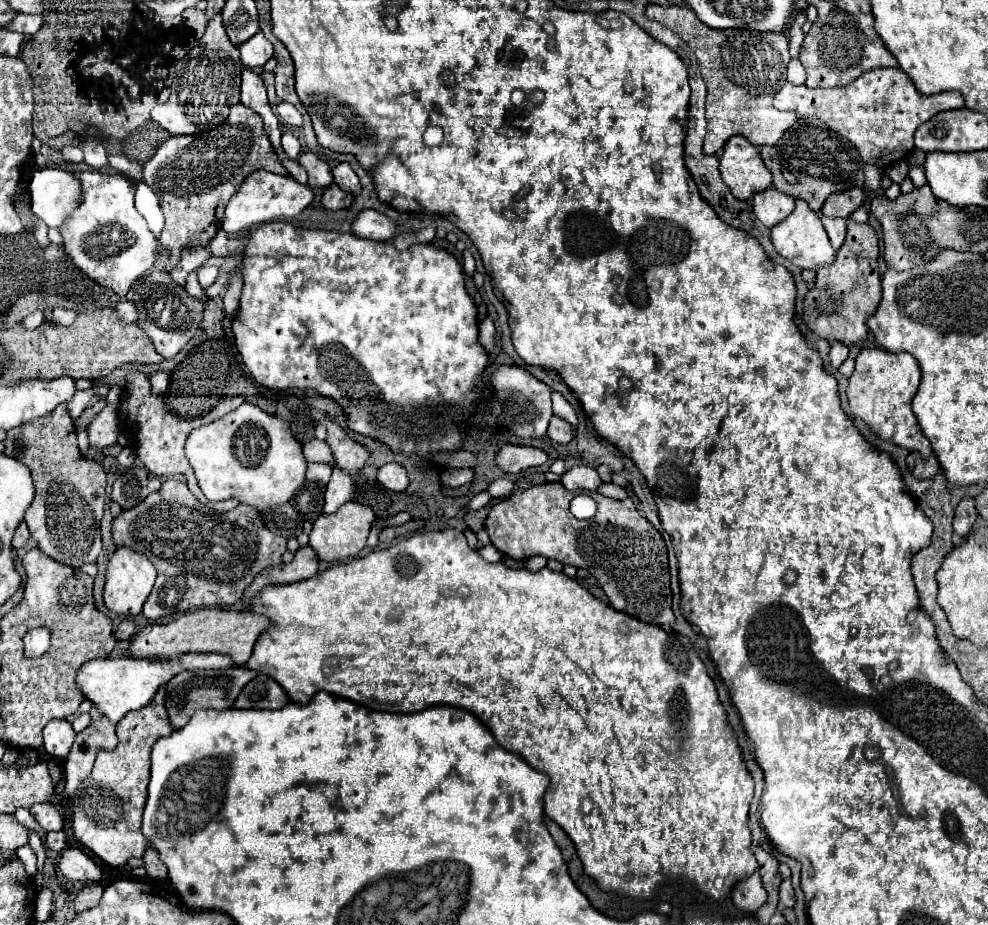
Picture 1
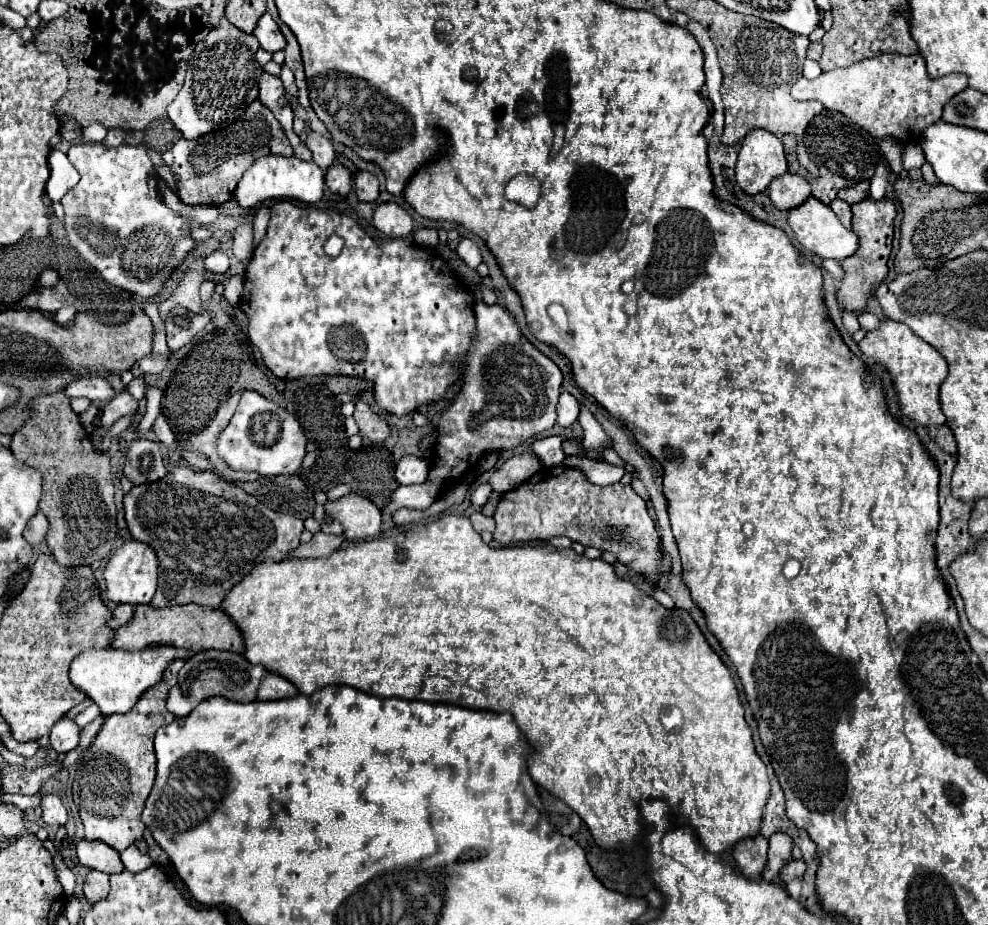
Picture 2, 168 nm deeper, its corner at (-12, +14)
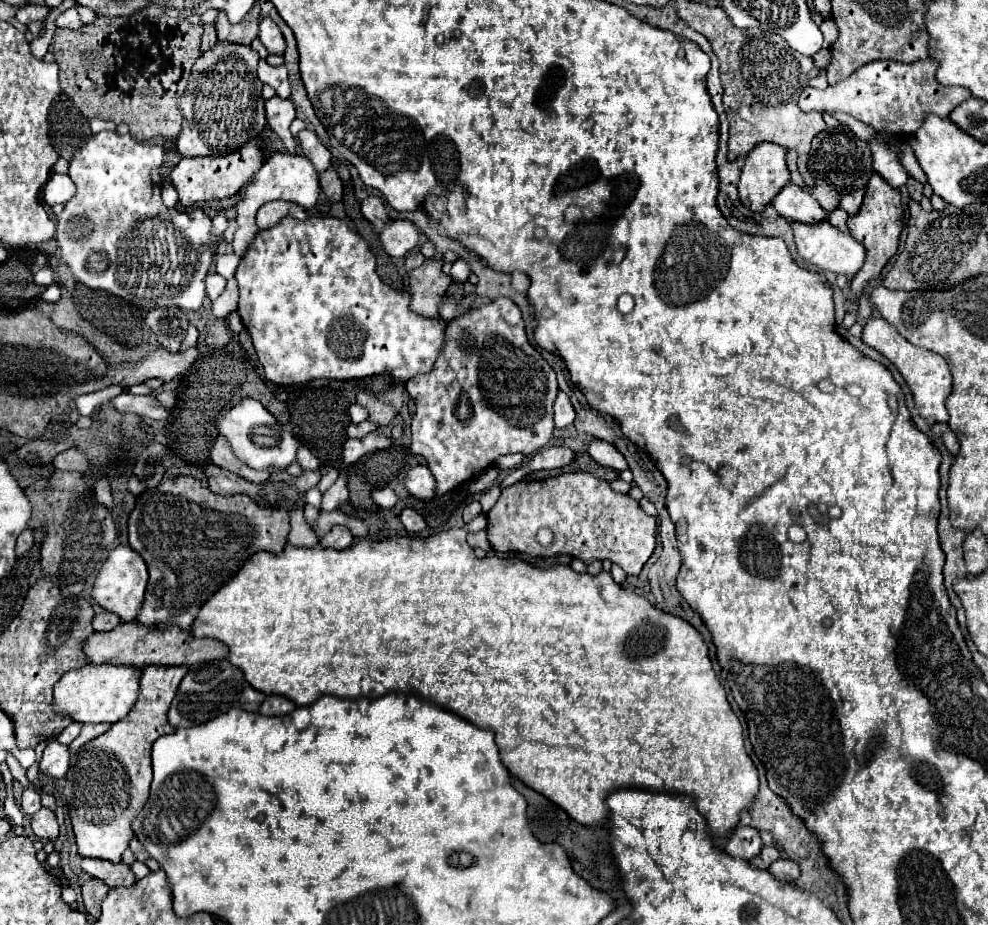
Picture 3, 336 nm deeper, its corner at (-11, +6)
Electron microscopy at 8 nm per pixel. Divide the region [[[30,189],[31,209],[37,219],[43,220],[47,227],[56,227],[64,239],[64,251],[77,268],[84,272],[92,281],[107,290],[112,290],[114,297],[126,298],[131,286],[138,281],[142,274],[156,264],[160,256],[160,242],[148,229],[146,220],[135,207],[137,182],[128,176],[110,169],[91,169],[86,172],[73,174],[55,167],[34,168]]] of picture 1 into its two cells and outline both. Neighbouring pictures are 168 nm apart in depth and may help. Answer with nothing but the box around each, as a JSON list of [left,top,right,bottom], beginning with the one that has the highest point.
[[30,167,80,228],[58,169,162,298]]

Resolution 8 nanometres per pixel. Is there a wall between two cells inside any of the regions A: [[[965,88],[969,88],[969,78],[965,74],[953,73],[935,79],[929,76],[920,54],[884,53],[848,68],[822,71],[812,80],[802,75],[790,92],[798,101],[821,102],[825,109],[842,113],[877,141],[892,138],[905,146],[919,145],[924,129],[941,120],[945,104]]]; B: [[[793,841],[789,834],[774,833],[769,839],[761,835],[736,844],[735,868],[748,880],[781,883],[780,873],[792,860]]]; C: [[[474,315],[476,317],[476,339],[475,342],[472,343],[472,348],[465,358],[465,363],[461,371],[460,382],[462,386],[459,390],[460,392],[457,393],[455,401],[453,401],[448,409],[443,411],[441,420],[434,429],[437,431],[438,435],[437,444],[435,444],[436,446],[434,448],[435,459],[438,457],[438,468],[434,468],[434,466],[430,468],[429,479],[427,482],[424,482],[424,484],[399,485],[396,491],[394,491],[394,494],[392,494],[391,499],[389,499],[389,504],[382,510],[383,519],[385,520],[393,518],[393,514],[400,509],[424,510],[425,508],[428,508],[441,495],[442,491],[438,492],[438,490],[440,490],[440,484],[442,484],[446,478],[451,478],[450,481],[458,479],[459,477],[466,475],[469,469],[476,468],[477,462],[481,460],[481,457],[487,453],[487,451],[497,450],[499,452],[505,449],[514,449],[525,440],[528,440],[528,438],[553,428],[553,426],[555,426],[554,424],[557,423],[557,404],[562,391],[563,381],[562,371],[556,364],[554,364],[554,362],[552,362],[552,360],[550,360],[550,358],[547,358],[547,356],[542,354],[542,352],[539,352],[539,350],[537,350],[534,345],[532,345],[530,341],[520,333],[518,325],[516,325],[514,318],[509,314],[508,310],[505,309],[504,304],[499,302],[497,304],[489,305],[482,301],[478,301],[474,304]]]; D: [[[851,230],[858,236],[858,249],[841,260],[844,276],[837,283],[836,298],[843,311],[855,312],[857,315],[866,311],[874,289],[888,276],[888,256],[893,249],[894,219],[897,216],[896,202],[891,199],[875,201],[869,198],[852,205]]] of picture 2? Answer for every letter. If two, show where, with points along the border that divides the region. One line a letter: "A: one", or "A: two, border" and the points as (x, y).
A: one
B: two, border (769, 839), (767, 863), (761, 874), (762, 878)
C: one
D: one

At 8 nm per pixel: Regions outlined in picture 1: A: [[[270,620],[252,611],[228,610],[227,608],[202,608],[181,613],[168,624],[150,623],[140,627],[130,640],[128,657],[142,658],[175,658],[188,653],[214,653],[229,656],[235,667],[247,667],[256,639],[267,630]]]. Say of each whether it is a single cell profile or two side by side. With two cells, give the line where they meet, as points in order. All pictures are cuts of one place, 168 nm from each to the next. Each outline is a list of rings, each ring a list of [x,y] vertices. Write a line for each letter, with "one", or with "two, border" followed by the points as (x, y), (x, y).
A: one

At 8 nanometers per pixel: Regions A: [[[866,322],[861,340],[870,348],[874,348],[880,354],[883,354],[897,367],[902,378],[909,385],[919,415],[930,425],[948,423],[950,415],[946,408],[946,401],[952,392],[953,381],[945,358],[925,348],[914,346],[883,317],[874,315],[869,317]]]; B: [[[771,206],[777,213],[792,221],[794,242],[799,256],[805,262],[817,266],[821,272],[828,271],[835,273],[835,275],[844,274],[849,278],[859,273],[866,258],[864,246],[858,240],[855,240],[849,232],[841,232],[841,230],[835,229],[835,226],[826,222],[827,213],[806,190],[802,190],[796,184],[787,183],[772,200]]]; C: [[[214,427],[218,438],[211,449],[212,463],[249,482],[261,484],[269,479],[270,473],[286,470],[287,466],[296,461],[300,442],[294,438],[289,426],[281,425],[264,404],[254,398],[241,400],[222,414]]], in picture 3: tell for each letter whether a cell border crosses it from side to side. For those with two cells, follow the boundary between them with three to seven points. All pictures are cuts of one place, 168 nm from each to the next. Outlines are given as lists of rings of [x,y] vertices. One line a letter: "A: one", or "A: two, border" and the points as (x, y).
A: one
B: two, border (825, 221), (818, 221), (813, 224), (792, 222)
C: two, border (218, 435), (222, 435), (232, 451), (251, 467), (266, 470), (269, 473)

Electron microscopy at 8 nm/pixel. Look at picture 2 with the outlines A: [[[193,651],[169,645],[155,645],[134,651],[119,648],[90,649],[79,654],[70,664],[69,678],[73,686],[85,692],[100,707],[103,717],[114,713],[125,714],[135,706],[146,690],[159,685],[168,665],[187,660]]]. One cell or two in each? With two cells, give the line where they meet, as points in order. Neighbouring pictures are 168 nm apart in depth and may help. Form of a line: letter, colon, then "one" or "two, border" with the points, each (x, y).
A: one

